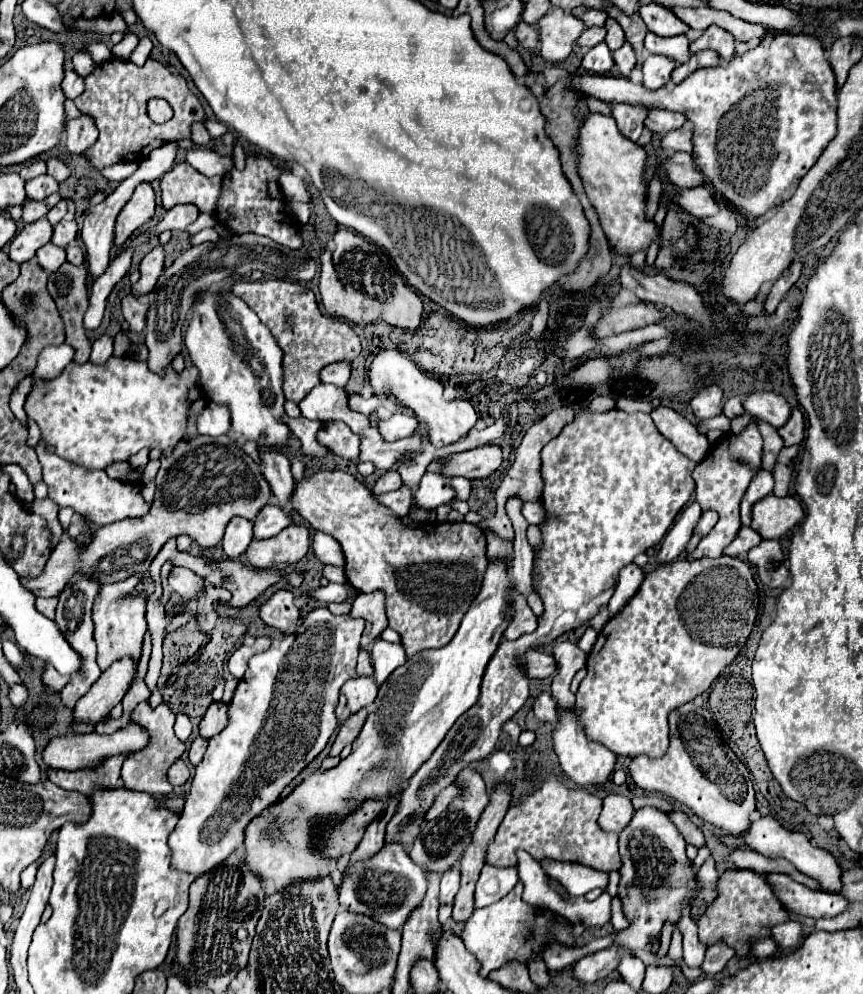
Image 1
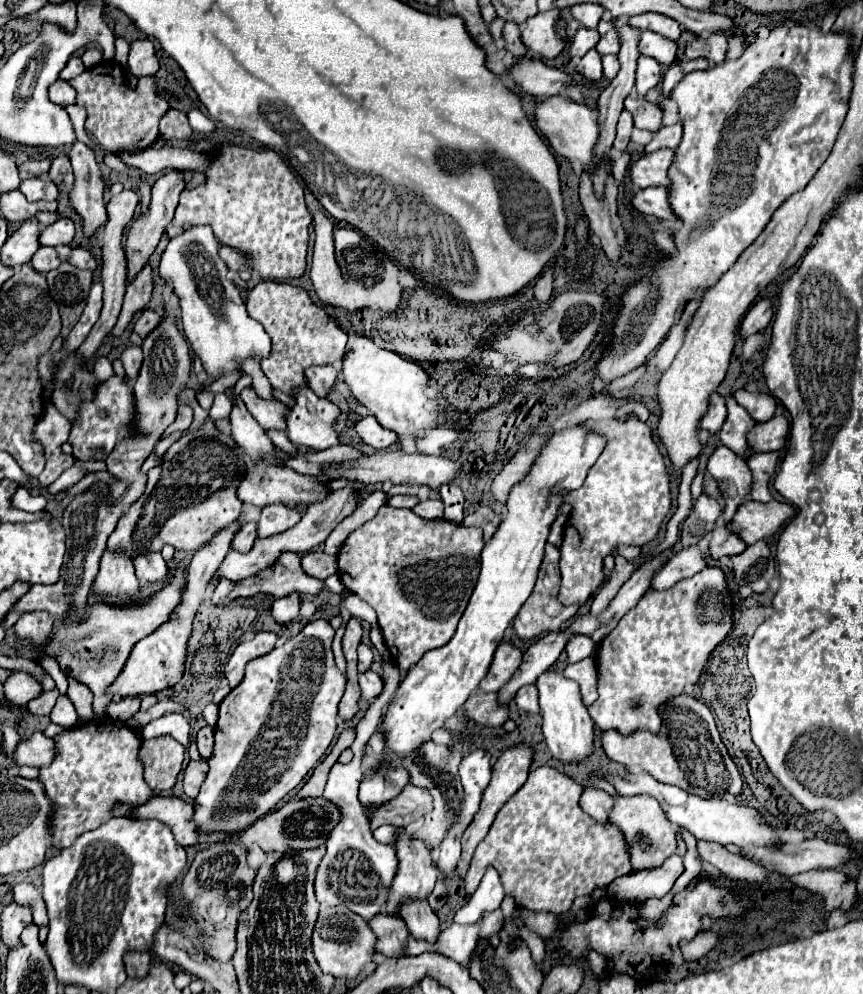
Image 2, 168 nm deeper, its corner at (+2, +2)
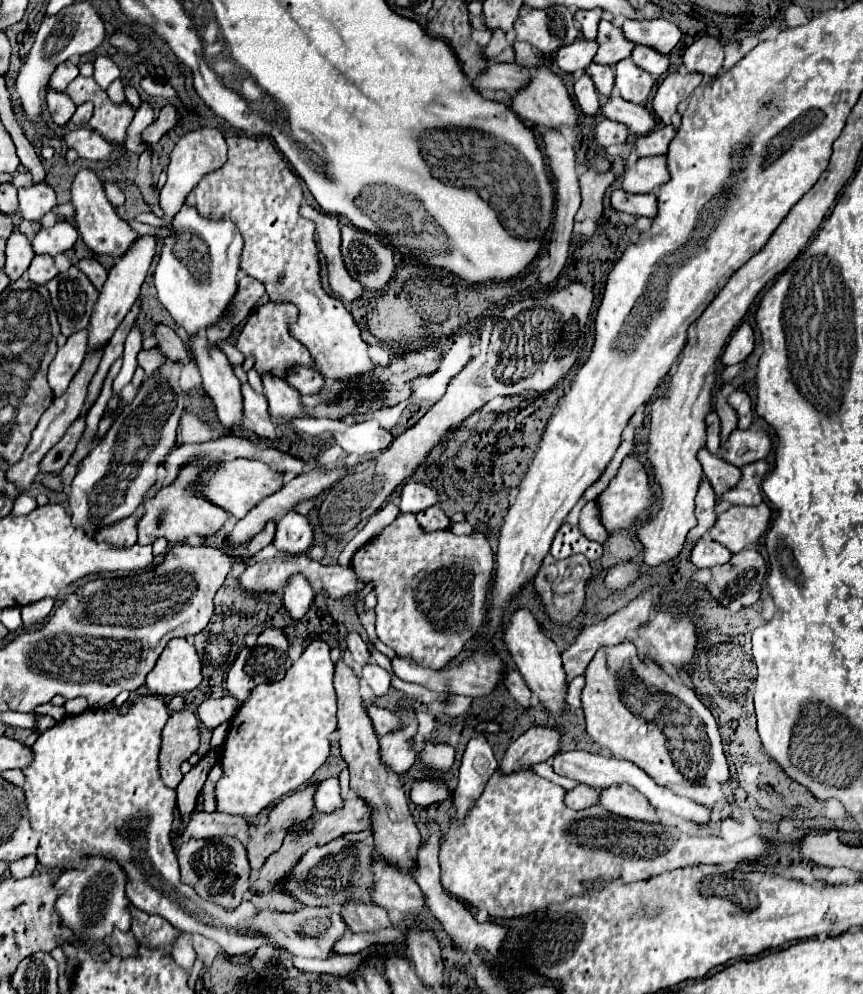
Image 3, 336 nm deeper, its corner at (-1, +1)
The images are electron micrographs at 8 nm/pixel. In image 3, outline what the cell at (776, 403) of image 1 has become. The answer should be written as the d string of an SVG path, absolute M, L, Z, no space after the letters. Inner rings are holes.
M734 391L730 397L728 397L728 403L736 409L738 417L740 417L740 429L748 429L754 421L754 413L752 413L752 401L748 397L746 391Z

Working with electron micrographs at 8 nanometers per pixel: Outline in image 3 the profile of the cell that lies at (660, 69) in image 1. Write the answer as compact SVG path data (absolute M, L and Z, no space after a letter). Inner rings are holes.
M630 57L616 63L616 89L620 97L634 103L644 103L652 87L654 87L652 75L634 65Z

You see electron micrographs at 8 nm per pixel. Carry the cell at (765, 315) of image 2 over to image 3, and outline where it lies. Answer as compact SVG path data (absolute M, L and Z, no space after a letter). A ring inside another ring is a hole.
M742 323L730 337L722 355L722 363L724 365L740 363L752 353L752 349L754 349L754 329L748 323Z

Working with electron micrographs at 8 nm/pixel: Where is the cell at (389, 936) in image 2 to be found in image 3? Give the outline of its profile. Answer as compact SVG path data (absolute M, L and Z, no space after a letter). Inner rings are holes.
M360 901L348 903L344 907L344 921L354 933L374 933L386 927L392 927L392 921L386 909L378 905L360 905Z

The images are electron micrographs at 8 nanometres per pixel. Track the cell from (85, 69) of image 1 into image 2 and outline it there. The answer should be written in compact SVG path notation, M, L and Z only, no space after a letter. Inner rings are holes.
M73 56L73 58L67 62L67 66L61 70L61 76L59 76L59 78L61 78L61 80L67 80L67 82L69 82L71 78L79 76L83 70L85 70L85 66L83 66L81 58L75 58L75 56Z

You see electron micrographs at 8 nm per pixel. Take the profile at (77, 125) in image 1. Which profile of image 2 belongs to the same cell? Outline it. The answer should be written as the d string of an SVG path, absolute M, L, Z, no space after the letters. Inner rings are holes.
M75 142L69 152L75 184L69 192L69 202L81 218L83 234L95 236L97 230L107 222L105 202L103 202L103 178L95 162L95 154L81 142Z

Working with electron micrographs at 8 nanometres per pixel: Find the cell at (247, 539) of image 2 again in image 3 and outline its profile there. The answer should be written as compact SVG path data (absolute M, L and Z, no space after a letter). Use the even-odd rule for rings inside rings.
M268 521L266 523L266 527L248 543L248 555L254 555L254 553L258 553L260 549L264 549L266 545L270 545L272 543L272 537L274 537L274 529L276 529L276 523L274 521Z

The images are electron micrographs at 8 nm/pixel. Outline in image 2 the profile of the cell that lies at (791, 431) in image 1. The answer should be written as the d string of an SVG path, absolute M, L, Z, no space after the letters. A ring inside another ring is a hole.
M773 416L773 420L767 420L765 424L755 424L753 432L749 432L749 448L753 448L753 454L757 452L775 452L781 450L789 434L789 422L785 416Z

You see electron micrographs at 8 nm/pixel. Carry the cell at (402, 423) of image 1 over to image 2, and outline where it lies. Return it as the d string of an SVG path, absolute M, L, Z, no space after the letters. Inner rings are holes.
M367 416L355 424L355 434L363 440L363 444L375 448L375 450L385 450L391 444L397 442L397 434L393 430L383 428L373 416Z

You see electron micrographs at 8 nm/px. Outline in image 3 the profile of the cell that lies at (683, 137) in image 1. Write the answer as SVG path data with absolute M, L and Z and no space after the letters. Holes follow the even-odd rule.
M664 125L654 129L648 135L642 135L636 139L638 157L650 157L650 155L666 155L670 141L676 137L674 125Z

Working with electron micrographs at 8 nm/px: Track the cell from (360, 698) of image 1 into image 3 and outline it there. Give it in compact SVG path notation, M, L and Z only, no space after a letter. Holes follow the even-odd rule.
M368 663L362 669L362 677L368 681L368 685L372 687L376 697L382 697L382 695L388 693L388 689L390 689L390 675L386 673L386 669L378 667L376 663Z

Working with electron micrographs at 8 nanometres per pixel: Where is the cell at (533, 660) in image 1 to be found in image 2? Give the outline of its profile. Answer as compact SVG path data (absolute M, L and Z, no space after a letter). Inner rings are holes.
M501 642L495 650L495 656L493 656L487 676L479 684L479 690L481 692L497 692L517 672L521 658L523 656L515 646Z

